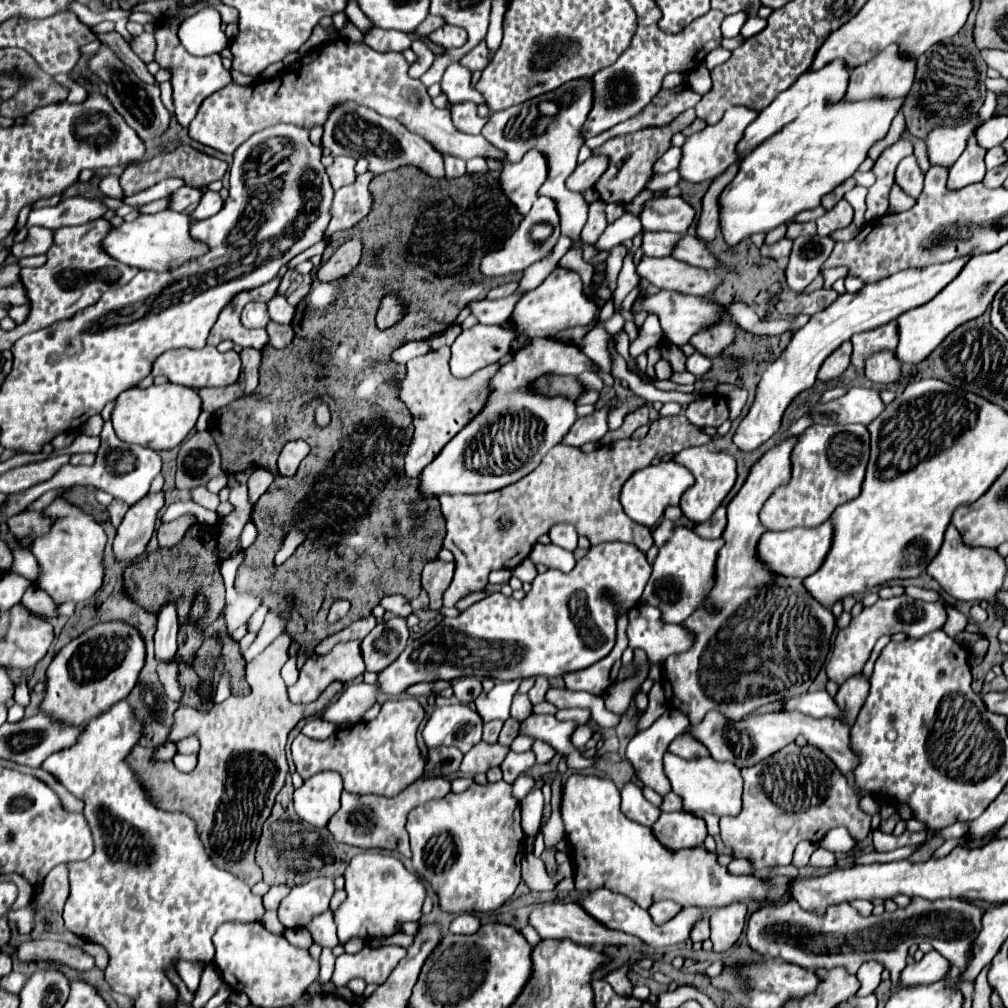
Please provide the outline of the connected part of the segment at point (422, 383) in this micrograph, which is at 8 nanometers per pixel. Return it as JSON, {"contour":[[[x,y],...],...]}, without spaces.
{"contour":[[[450,349],[428,351],[426,355],[408,361],[406,379],[402,381],[404,403],[414,419],[414,437],[406,453],[408,477],[418,477],[422,469],[442,451],[442,447],[482,409],[484,397],[488,395],[488,381],[496,373],[498,365],[484,367],[466,379],[452,377],[450,373]]]}

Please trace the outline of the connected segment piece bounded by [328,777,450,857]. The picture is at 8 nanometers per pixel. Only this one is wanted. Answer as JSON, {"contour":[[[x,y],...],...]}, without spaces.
{"contour":[[[420,777],[408,789],[398,793],[396,797],[384,797],[384,795],[354,795],[344,791],[342,793],[342,807],[340,811],[330,819],[328,829],[334,835],[338,843],[348,843],[356,845],[362,849],[388,849],[388,851],[398,851],[404,857],[412,857],[410,853],[410,843],[408,843],[408,833],[404,829],[406,825],[406,815],[410,809],[436,799],[444,797],[450,791],[450,781],[444,777]]]}

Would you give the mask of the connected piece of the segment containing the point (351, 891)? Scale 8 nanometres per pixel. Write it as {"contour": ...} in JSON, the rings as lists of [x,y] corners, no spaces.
{"contour":[[[360,853],[350,861],[344,877],[348,897],[340,909],[334,911],[338,939],[342,945],[350,937],[368,941],[378,935],[392,935],[398,921],[420,919],[420,907],[426,897],[426,889],[422,881],[402,865],[400,859],[384,853]]]}

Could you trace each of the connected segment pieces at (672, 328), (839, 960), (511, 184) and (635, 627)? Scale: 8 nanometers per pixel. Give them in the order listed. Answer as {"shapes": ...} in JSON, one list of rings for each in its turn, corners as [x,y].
{"shapes":[[[[658,291],[654,295],[644,295],[644,297],[636,297],[632,311],[646,311],[646,313],[654,313],[660,317],[660,325],[668,337],[670,343],[674,345],[686,345],[690,341],[690,337],[694,333],[698,333],[702,327],[708,327],[710,323],[714,323],[720,315],[722,315],[722,307],[712,303],[708,297],[694,297],[694,295],[682,295],[676,291]]],[[[914,897],[908,907],[900,907],[894,913],[880,917],[862,917],[852,905],[836,905],[828,909],[824,917],[808,913],[796,905],[796,901],[784,901],[766,905],[752,913],[748,921],[748,943],[762,955],[796,963],[806,969],[836,969],[844,967],[848,973],[856,973],[864,961],[878,961],[891,972],[891,990],[900,981],[900,971],[906,967],[906,951],[912,943],[928,941],[942,953],[958,971],[964,969],[970,957],[970,941],[980,931],[982,909],[958,899],[928,901]]],[[[534,149],[524,155],[522,161],[510,163],[506,161],[500,169],[498,185],[504,185],[502,191],[508,197],[508,201],[526,215],[532,207],[532,203],[538,197],[538,189],[546,179],[546,161],[542,153],[536,153]]],[[[638,603],[630,609],[628,641],[632,649],[644,649],[652,663],[662,663],[666,657],[684,653],[694,645],[696,635],[684,625],[666,625],[662,611]]]]}

